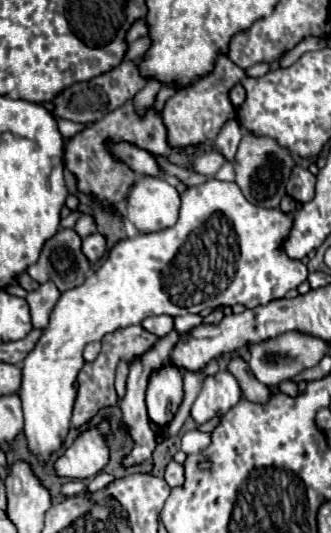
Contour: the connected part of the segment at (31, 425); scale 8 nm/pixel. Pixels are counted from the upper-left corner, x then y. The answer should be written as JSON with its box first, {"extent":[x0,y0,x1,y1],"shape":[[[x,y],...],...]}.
{"extent":[19,178,307,464],"shape":[[[209,178],[203,186],[193,186],[189,188],[187,192],[181,194],[181,212],[179,212],[179,220],[175,226],[171,228],[165,228],[161,232],[153,232],[153,234],[139,234],[135,238],[127,238],[127,240],[121,240],[107,256],[105,264],[91,276],[91,280],[87,278],[85,284],[69,290],[69,292],[63,292],[59,302],[57,302],[57,308],[53,310],[53,316],[51,316],[51,322],[49,326],[43,330],[43,336],[41,340],[37,342],[37,346],[29,352],[29,356],[25,358],[23,362],[23,382],[21,382],[21,390],[19,390],[19,398],[23,402],[23,384],[25,384],[25,438],[27,438],[27,446],[29,446],[29,452],[33,456],[37,456],[37,460],[41,464],[47,464],[51,460],[51,456],[55,452],[59,452],[59,448],[63,446],[67,434],[69,434],[69,428],[71,428],[71,412],[73,412],[73,404],[75,404],[75,388],[73,388],[73,382],[77,380],[77,374],[81,370],[81,366],[85,364],[83,360],[83,348],[85,344],[89,342],[95,342],[95,340],[101,340],[105,334],[109,332],[115,332],[119,328],[127,328],[127,326],[133,326],[133,324],[141,324],[145,318],[149,316],[161,316],[161,314],[167,314],[167,316],[183,316],[183,314],[199,314],[203,312],[205,308],[215,308],[215,306],[235,306],[235,304],[241,304],[245,308],[257,308],[257,306],[263,306],[271,300],[277,300],[277,298],[283,298],[291,288],[297,288],[301,282],[307,280],[307,266],[301,260],[293,260],[285,254],[285,248],[283,244],[287,242],[289,238],[289,232],[293,228],[293,216],[291,214],[285,214],[283,210],[279,212],[273,212],[273,210],[267,210],[267,208],[257,208],[253,206],[251,202],[245,200],[245,196],[241,194],[239,186],[235,182],[221,182],[221,180],[215,180],[215,178]]]}

